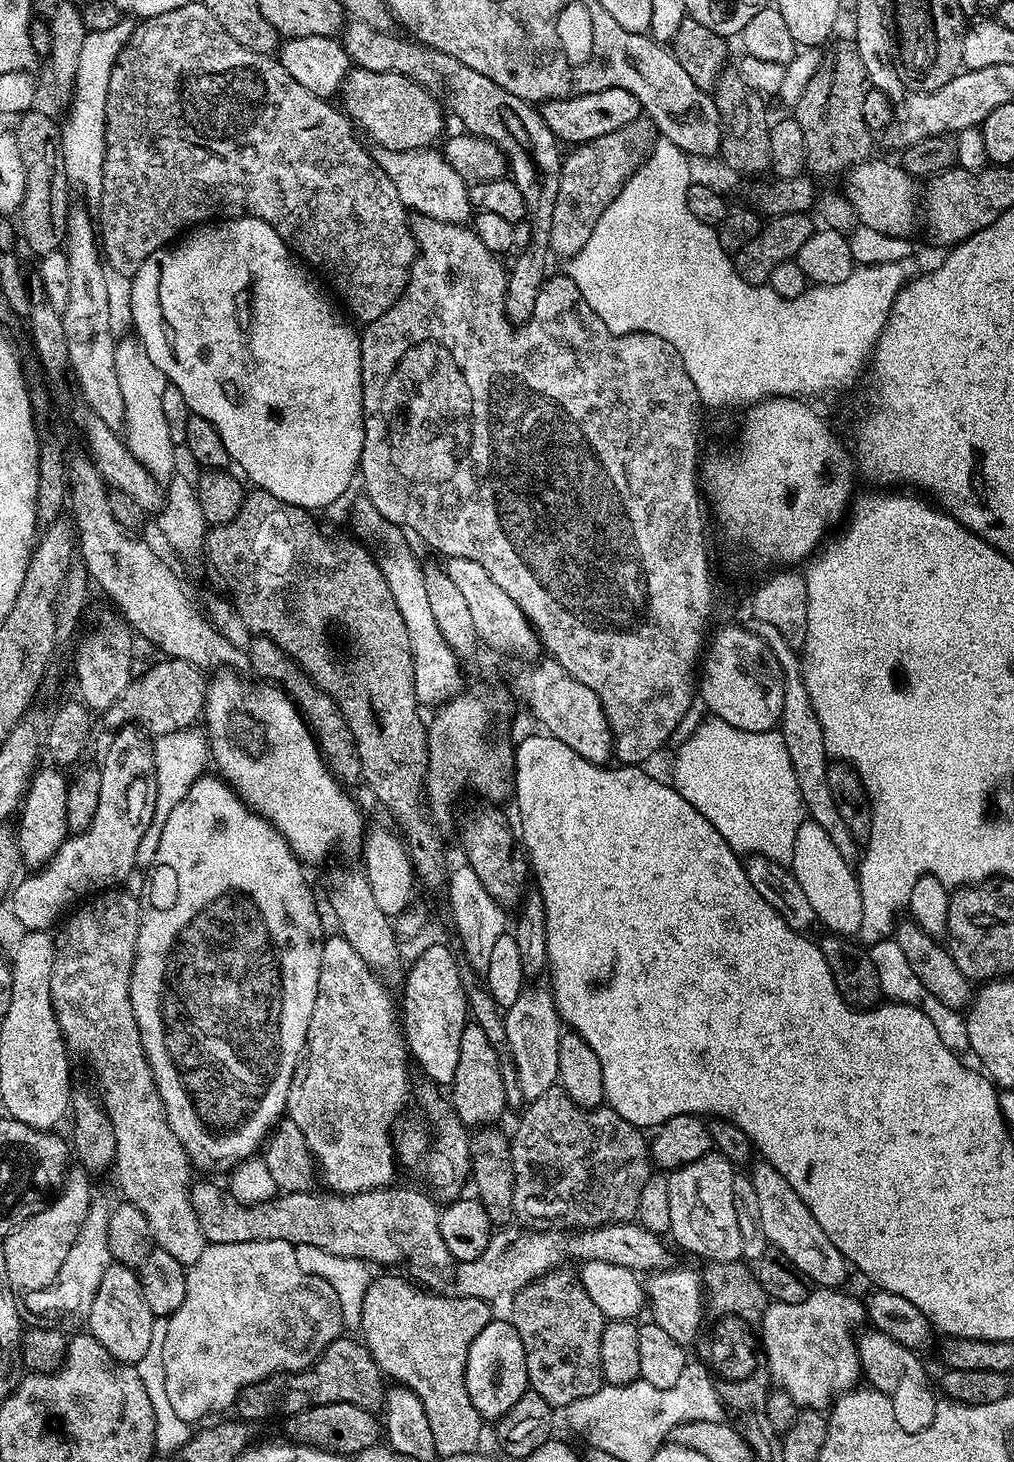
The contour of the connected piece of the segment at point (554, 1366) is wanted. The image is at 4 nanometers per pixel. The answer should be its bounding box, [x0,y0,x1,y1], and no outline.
[510,1266,606,1410]

